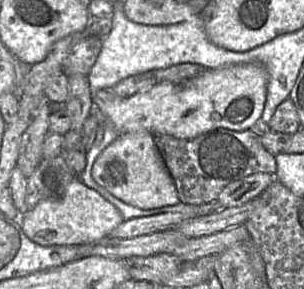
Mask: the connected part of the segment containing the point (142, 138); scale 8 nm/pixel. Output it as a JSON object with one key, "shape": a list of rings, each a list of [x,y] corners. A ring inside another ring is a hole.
{"shape":[[[146,131],[119,135],[96,159],[91,176],[118,199],[141,209],[181,202],[173,178],[154,142],[154,135]]]}

